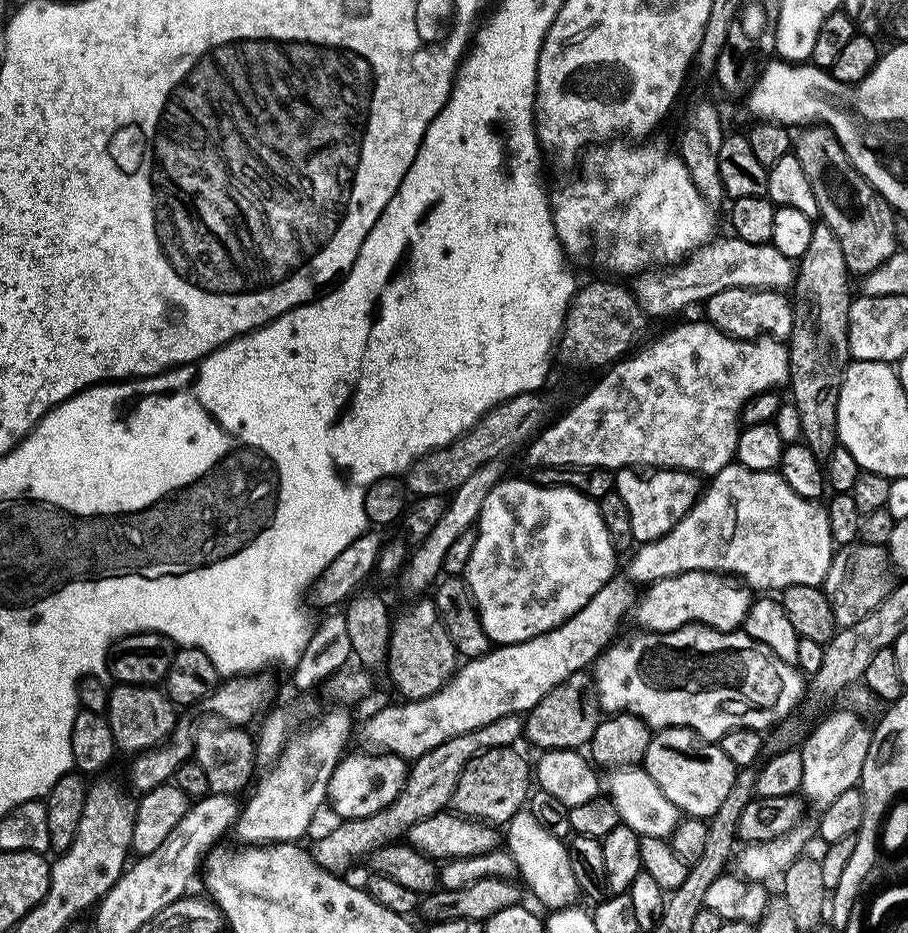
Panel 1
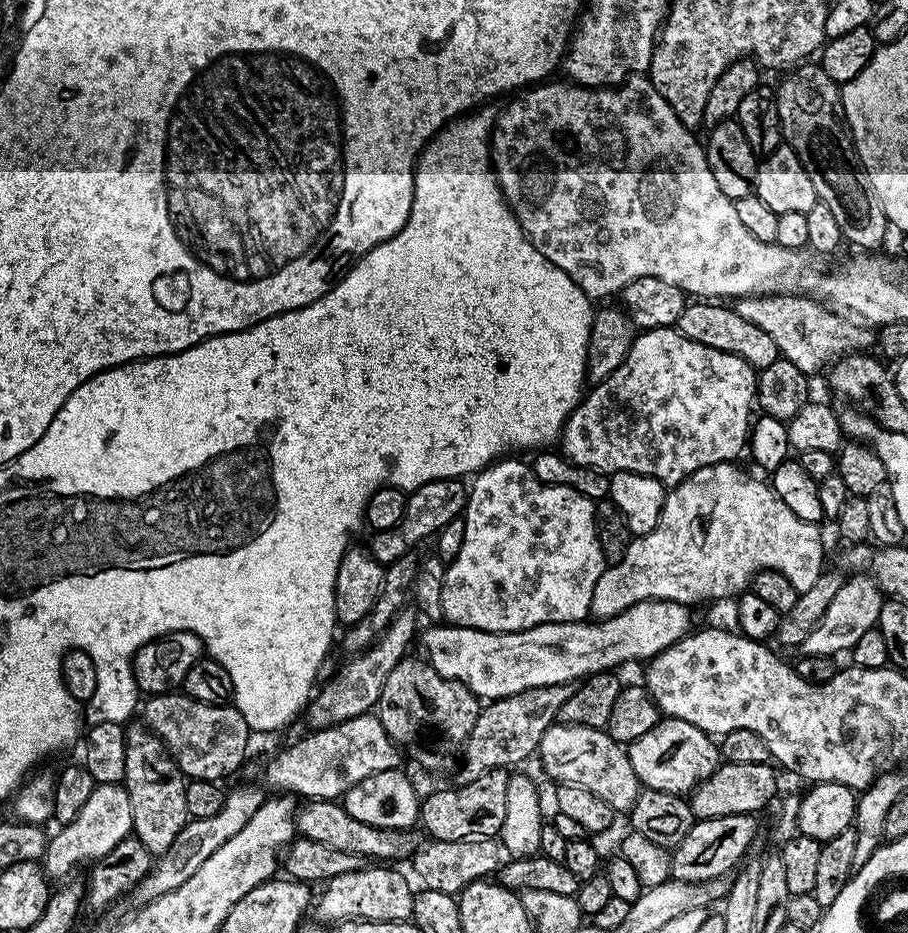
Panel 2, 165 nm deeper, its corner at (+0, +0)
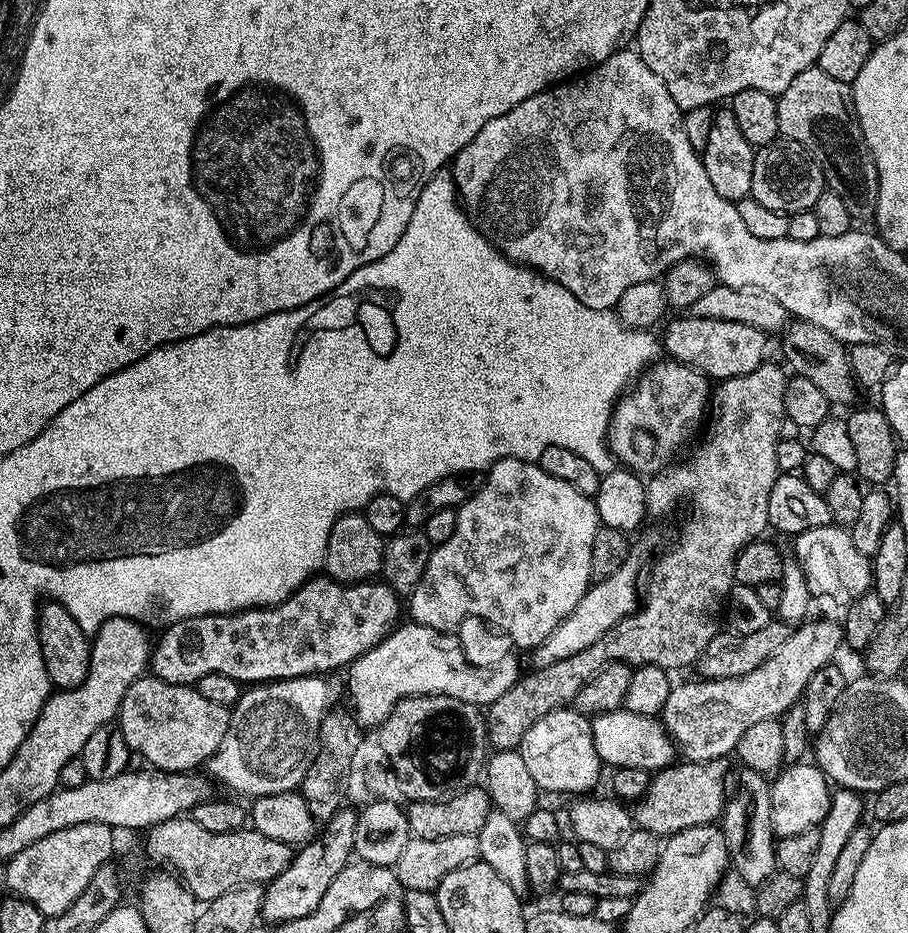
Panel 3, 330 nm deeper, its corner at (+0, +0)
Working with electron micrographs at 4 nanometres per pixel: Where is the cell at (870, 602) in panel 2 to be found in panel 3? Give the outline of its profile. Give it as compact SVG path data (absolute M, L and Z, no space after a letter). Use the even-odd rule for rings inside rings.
M811 620L789 631L782 647L774 650L774 654L770 654L770 658L766 658L758 670L750 670L750 674L729 680L696 678L693 684L677 683L673 687L670 698L666 698L662 723L672 735L672 741L685 761L724 760L731 757L736 751L738 738L742 738L743 732L750 726L763 720L780 718L788 708L801 703L806 682L810 682L814 670L833 663L835 656L832 655L842 648L842 628L839 623Z

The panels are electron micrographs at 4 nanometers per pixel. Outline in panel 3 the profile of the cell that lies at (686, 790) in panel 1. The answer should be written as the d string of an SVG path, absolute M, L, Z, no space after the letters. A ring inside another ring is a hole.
M607 712L591 717L594 750L598 750L601 765L620 767L638 767L649 774L655 774L661 768L671 768L678 756L678 749L672 735L655 716L634 714L633 712Z

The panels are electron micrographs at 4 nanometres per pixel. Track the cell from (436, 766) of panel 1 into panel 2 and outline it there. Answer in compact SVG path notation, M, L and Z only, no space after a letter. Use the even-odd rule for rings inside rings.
M559 684L558 686L538 686L537 688L527 688L513 696L507 696L501 700L493 700L485 703L481 707L478 718L474 722L474 728L468 734L468 740L462 749L462 759L458 764L458 780L460 784L474 782L474 778L482 778L495 768L505 770L511 769L511 764L520 764L528 755L535 753L542 742L542 734L551 724L557 723L560 718L560 711L572 693L572 684Z

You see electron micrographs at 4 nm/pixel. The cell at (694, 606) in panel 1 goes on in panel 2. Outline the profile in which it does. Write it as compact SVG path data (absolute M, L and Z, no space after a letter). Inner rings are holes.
M643 600L634 606L630 606L626 610L622 610L622 614L611 616L605 620L596 620L592 624L584 624L583 619L573 618L571 620L557 620L554 624L539 624L533 628L524 628L520 632L483 632L477 628L457 628L455 626L443 626L444 628L436 628L440 626L428 626L424 632L424 652L429 664L434 666L434 670L439 676L446 676L450 680L462 682L465 688L470 689L475 696L481 701L491 702L493 700L501 700L507 696L518 694L527 688L537 688L538 686L558 686L559 684L572 684L573 682L583 681L585 678L593 676L595 672L607 672L609 670L619 669L619 664L628 664L631 660L641 660L647 662L652 657L657 656L659 652L664 652L672 644L676 644L683 636L689 635L690 629L693 627L692 616L689 605L679 604L673 600Z

